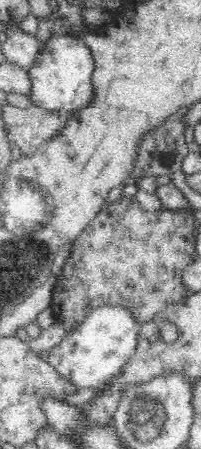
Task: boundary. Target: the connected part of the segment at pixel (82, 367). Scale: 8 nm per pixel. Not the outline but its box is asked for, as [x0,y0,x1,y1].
[44,304,142,387]

